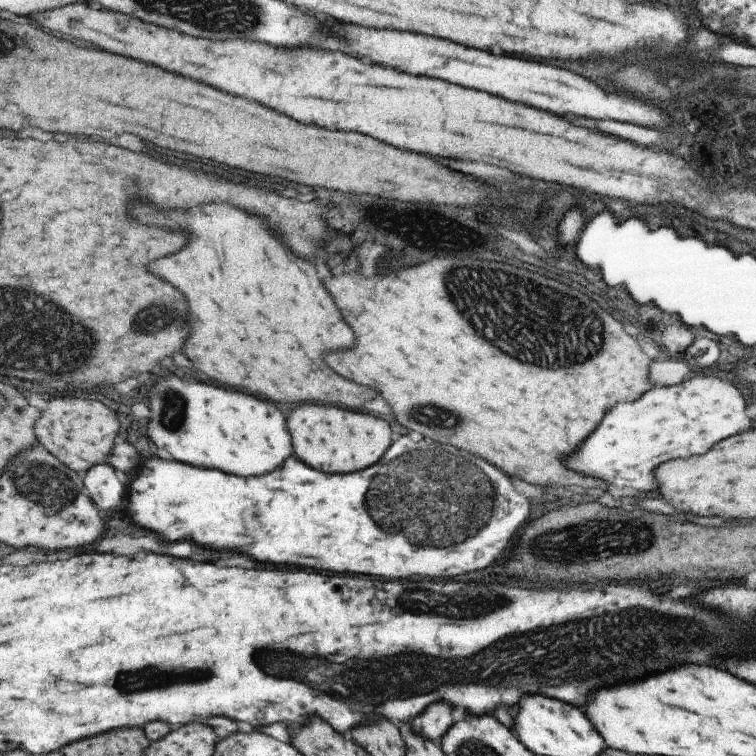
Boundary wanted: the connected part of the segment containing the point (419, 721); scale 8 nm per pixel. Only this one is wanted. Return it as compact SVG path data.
M433 702L425 708L423 714L413 718L409 726L413 728L413 734L425 740L439 740L447 732L447 728L453 724L453 720L457 720L457 716L461 714L453 712L447 704Z

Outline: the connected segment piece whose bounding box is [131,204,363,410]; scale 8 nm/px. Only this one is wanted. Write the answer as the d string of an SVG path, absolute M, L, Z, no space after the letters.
M137 204L133 206L131 216L143 224L187 230L187 244L179 252L147 264L147 270L181 290L181 294L187 298L191 332L183 346L183 354L191 358L197 372L205 374L223 388L239 390L243 386L243 392L275 404L313 402L335 404L341 408L345 406L349 410L363 404L363 400L341 400L341 390L337 386L343 382L343 378L323 362L325 354L349 350L353 346L353 334L349 326L343 322L331 296L317 280L315 268L287 252L273 236L269 236L269 230L261 220L227 204L205 204L185 212L161 212Z

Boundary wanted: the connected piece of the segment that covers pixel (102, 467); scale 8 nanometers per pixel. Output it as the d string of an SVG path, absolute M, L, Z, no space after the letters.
M97 464L81 474L86 494L97 510L113 510L125 500L127 482L121 482L107 464Z

